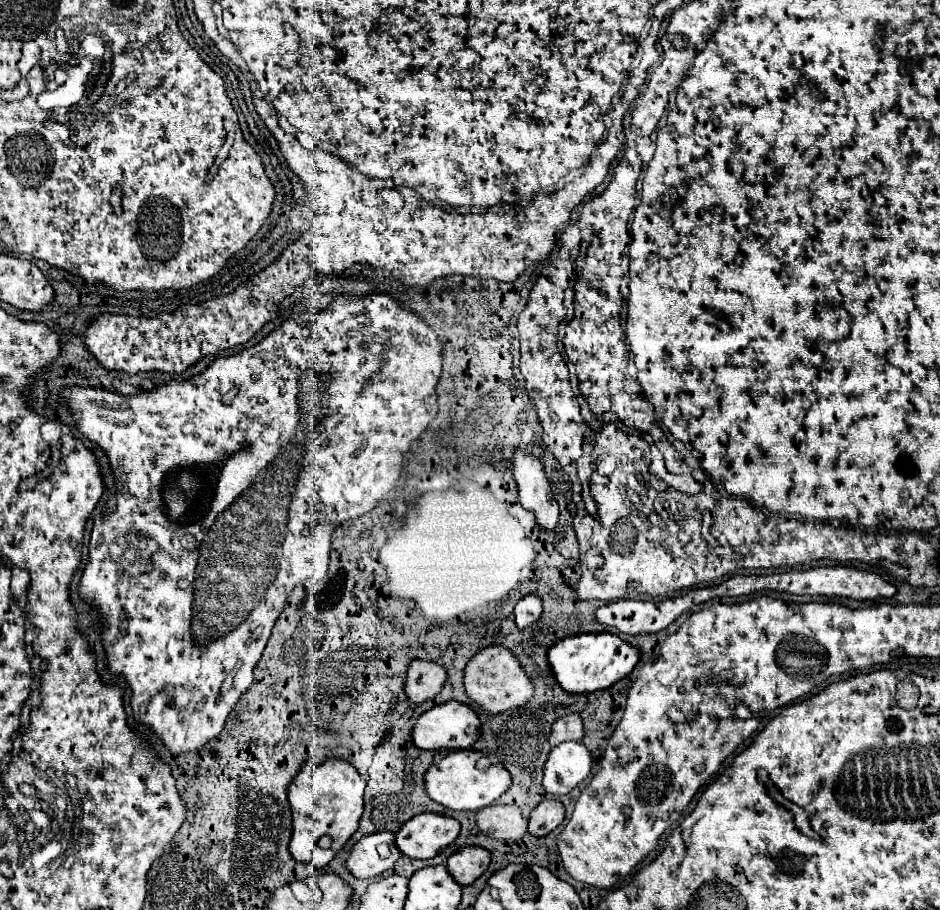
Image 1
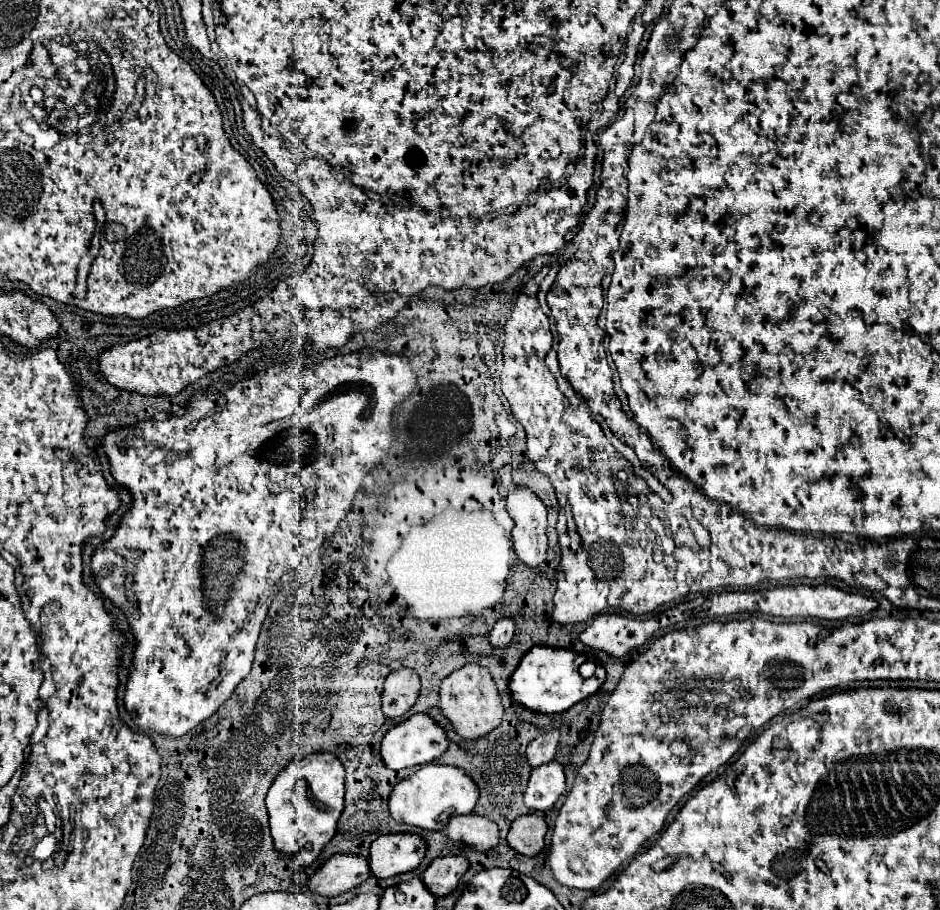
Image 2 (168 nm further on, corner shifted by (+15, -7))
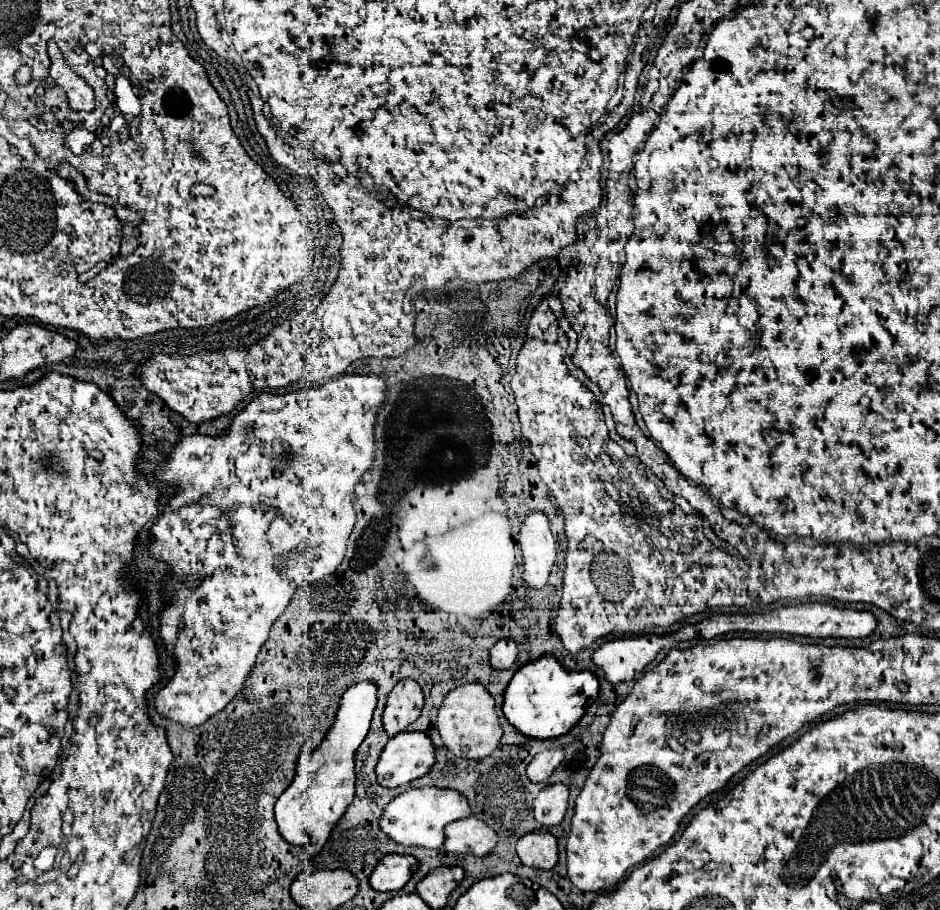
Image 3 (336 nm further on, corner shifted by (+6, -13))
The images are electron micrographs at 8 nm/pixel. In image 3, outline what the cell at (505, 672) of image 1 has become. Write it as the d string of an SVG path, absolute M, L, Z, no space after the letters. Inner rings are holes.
M466 683L452 689L444 697L442 707L438 709L438 731L442 735L444 745L456 757L466 757L466 759L488 757L498 747L498 741L502 737L502 727L496 715L494 697L480 683Z

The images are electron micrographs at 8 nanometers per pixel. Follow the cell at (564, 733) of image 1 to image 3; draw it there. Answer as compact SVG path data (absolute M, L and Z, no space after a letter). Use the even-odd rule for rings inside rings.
M548 749L548 751L538 753L526 769L526 775L530 777L530 781L534 781L534 783L548 781L548 777L554 773L554 769L562 763L562 753L564 753L562 749Z

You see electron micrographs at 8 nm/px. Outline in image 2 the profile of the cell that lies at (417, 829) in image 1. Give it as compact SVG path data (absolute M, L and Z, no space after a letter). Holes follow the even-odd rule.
M413 833L383 835L371 845L369 867L377 879L413 871L425 855L425 841Z

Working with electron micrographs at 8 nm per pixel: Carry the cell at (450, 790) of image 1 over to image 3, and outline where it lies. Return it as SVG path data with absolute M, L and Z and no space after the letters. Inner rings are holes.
M420 787L420 789L408 789L400 793L392 803L388 803L380 819L380 827L390 839L406 847L418 845L428 849L442 849L444 827L470 813L472 813L470 803L458 791L442 787Z

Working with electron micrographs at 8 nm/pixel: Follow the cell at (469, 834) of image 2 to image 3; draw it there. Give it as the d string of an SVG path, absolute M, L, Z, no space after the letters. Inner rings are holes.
M474 815L458 819L446 825L444 849L448 853L472 853L484 857L492 853L498 843L498 835L484 821L478 821Z

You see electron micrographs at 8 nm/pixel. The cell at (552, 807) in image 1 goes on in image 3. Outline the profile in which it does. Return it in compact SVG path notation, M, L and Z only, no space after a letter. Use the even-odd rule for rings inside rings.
M536 829L520 837L516 843L516 853L522 865L536 869L552 869L558 861L556 837L548 829Z

